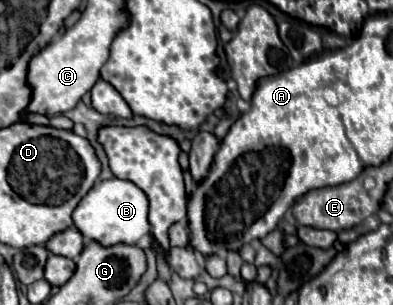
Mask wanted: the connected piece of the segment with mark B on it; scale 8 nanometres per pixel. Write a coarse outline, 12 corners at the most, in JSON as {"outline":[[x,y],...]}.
{"outline":[[122,179],[94,183],[72,213],[102,247],[150,233],[148,199]]}

